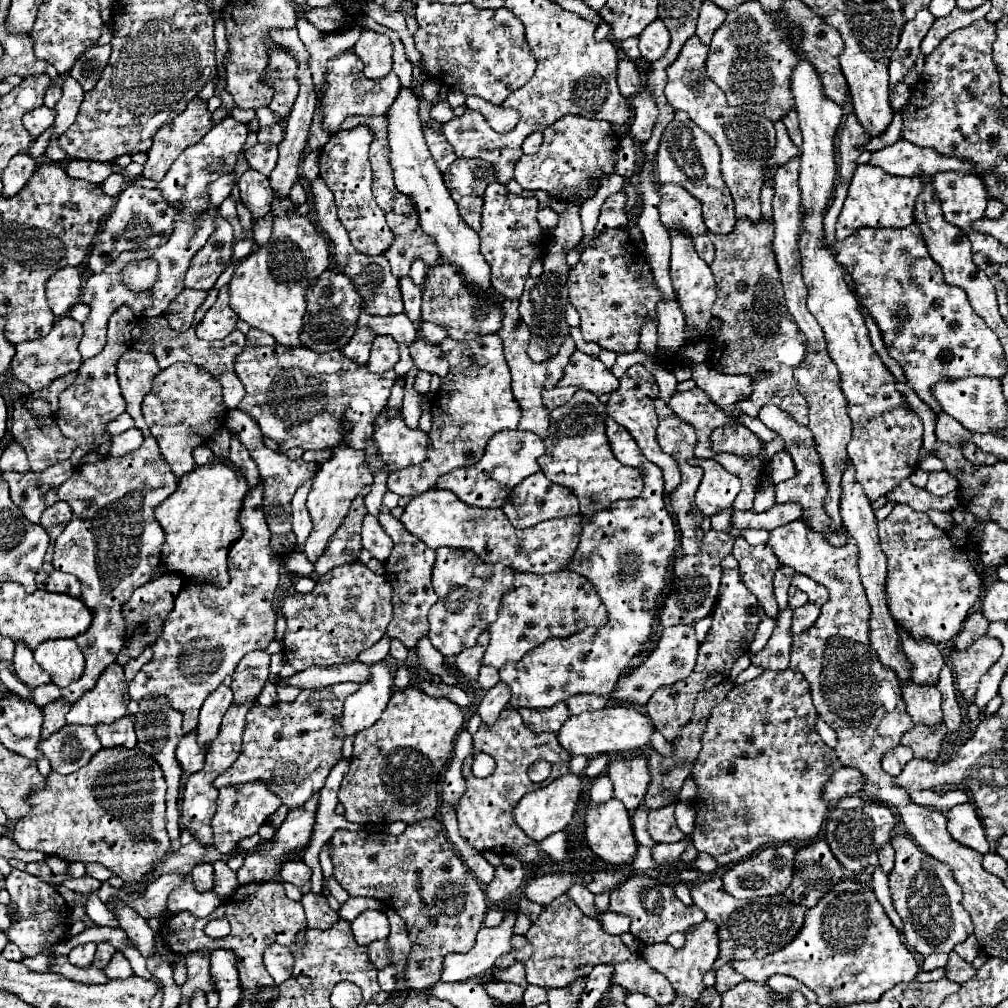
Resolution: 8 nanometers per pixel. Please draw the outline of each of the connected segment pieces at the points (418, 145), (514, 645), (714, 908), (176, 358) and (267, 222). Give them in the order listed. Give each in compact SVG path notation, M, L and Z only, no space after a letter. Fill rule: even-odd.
M401 88L395 102L389 106L387 114L387 130L389 130L389 162L393 168L393 180L395 188L409 196L413 206L417 208L419 222L422 230L432 236L443 252L443 260L451 262L459 268L465 282L475 284L483 290L489 290L489 276L491 268L485 262L483 254L479 252L479 236L461 220L457 206L453 204L453 198L449 196L449 190L445 188L443 176L425 144L421 120L419 120L419 94L415 94L411 88Z
M515 572L513 586L503 594L499 618L489 626L491 642L483 664L503 668L507 662L517 662L547 638L565 638L587 626L601 628L607 624L607 612L589 580L575 572L551 572L545 576L531 572Z
M711 878L703 884L691 886L691 898L697 908L707 914L707 920L719 926L719 956L715 960L713 970L705 974L705 986L713 986L715 970L733 960L747 960L747 958L763 958L769 952L777 952L785 948L793 938L799 934L805 922L807 906L797 906L789 902L783 894L765 896L761 900L735 900L721 888L721 878Z
M157 316L157 318L139 320L135 324L131 336L133 336L131 338L133 348L137 352L153 352L159 368L167 368L175 362L199 364L199 366L207 368L223 384L223 400L225 400L227 408L237 408L237 404L241 402L245 390L243 390L243 384L237 380L237 374L233 372L233 360L235 360L237 352L241 352L241 348L245 346L245 336L239 330L235 330L231 336L227 336L221 342L205 342L205 340L199 340L195 336L195 324L187 332L175 332L169 328L165 316Z
M267 214L259 220L253 220L253 240L257 244L263 244L265 240L269 240L271 228L273 228L273 214Z

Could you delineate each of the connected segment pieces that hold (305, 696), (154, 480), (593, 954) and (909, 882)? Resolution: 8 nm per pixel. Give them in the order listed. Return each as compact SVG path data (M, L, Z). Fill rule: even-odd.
M345 682L345 684L333 684L325 690L313 692L313 690L301 690L299 698L291 704L277 702L269 708L255 704L247 714L247 726L243 736L243 752L237 762L231 764L227 772L215 778L215 788L223 788L229 784L245 784L245 782L265 782L269 784L269 790L273 790L287 808L297 808L309 800L315 792L319 792L325 786L325 780L331 772L331 768L341 760L341 746L345 734L341 732L341 712L343 702L349 694L357 692L357 682Z
M141 432L145 434L145 440L135 452L121 458L107 456L93 464L83 464L75 468L71 478L57 490L59 500L69 502L73 518L55 540L53 568L79 578L83 586L81 600L93 612L89 630L75 638L85 656L83 676L61 688L61 698L69 704L75 704L89 692L105 668L115 662L117 652L121 650L121 632L125 628L121 608L135 588L153 578L161 564L159 550L165 536L153 510L177 490L179 480L163 460L159 444L151 432Z
M567 894L543 906L539 920L533 922L527 932L527 940L533 946L533 954L525 962L529 984L537 984L545 988L565 988L577 978L587 978L591 970L599 964L613 964L613 976L611 976L613 984L625 990L651 996L659 1006L669 1004L669 1000L673 1000L675 996L671 982L661 972L649 968L643 956L631 952L619 936L609 936L607 932L603 932L601 924L583 916L583 912Z
M895 836L891 844L895 848L895 868L889 874L889 888L893 894L893 906L903 920L905 942L921 956L933 952L949 954L973 934L973 922L961 904L963 896L953 880L953 872L915 846L909 836Z

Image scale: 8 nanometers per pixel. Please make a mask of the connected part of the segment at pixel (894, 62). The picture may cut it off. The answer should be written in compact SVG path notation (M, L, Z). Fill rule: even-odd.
M919 10L917 16L913 20L909 20L903 26L899 44L893 52L893 58L889 62L889 76L891 76L891 86L897 82L903 82L905 72L909 72L909 68L915 66L915 58L919 54L919 46L921 40L925 38L925 34L929 32L931 24L935 22L935 16L929 10Z

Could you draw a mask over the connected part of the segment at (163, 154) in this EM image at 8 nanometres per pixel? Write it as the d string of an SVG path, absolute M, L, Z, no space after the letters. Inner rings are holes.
M193 98L193 100L187 104L187 108L185 108L185 112L183 112L181 116L177 116L177 118L171 120L171 122L167 122L165 126L161 126L159 132L155 134L153 146L151 146L151 150L149 150L149 160L147 160L145 168L143 168L143 176L145 176L145 178L151 178L151 180L161 180L161 178L165 176L165 172L171 168L171 164L177 160L177 156L179 156L187 146L199 142L199 140L213 128L211 116L213 116L213 114L207 110L207 100Z

